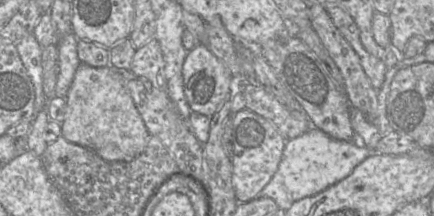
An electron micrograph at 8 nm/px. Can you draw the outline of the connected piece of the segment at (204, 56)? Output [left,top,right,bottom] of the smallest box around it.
[182,43,230,118]

